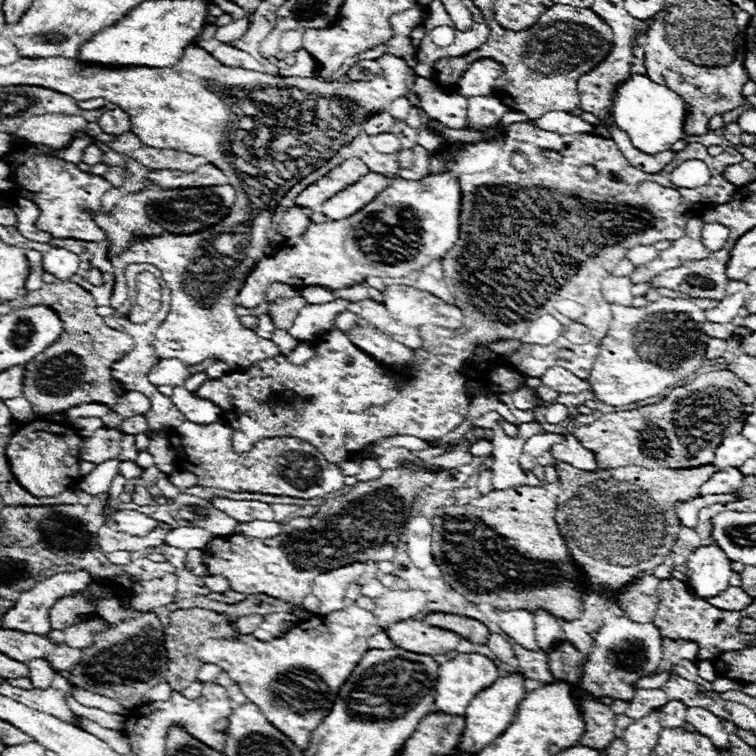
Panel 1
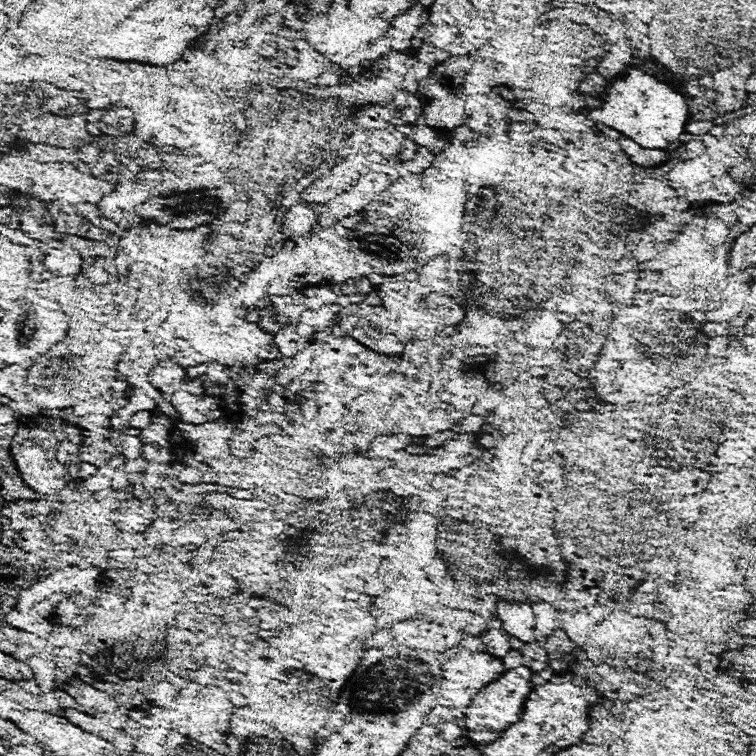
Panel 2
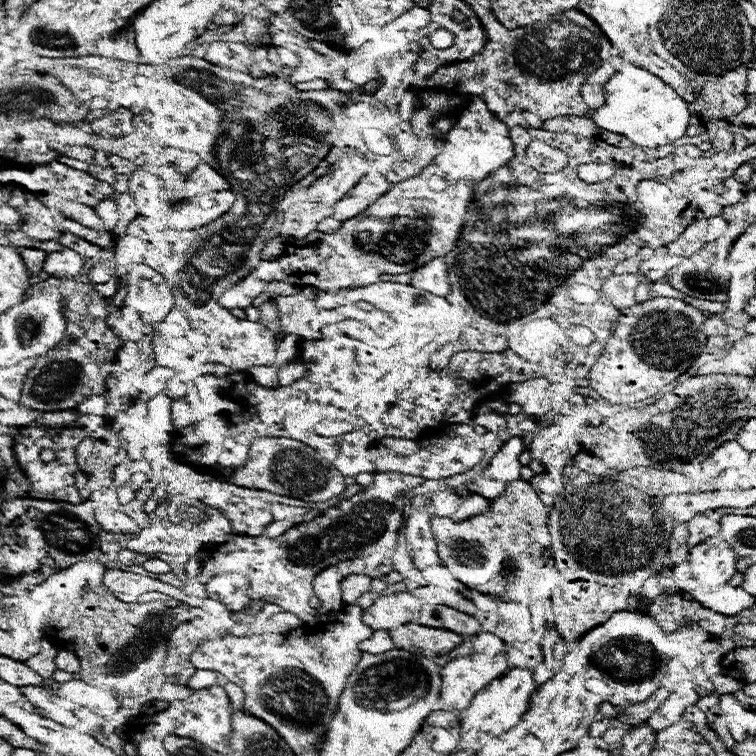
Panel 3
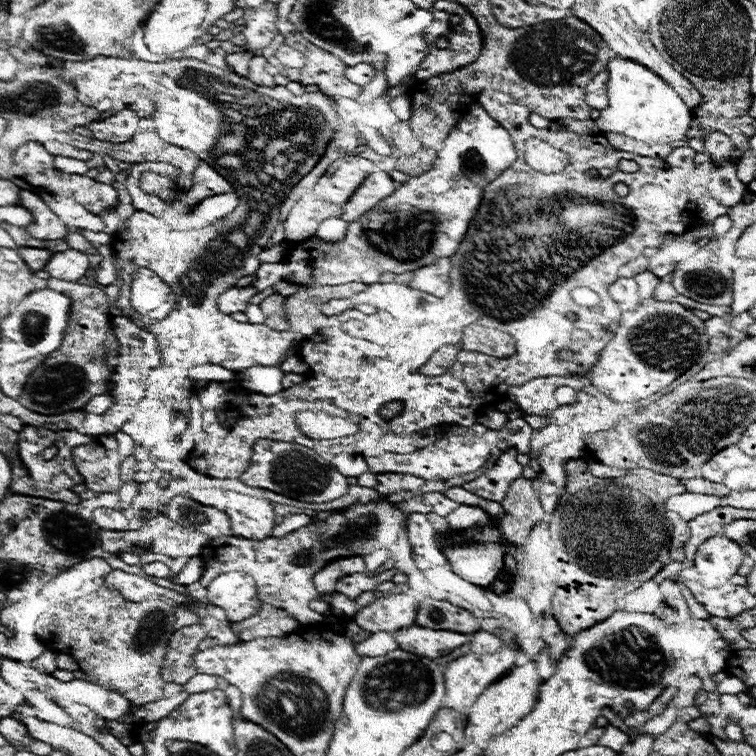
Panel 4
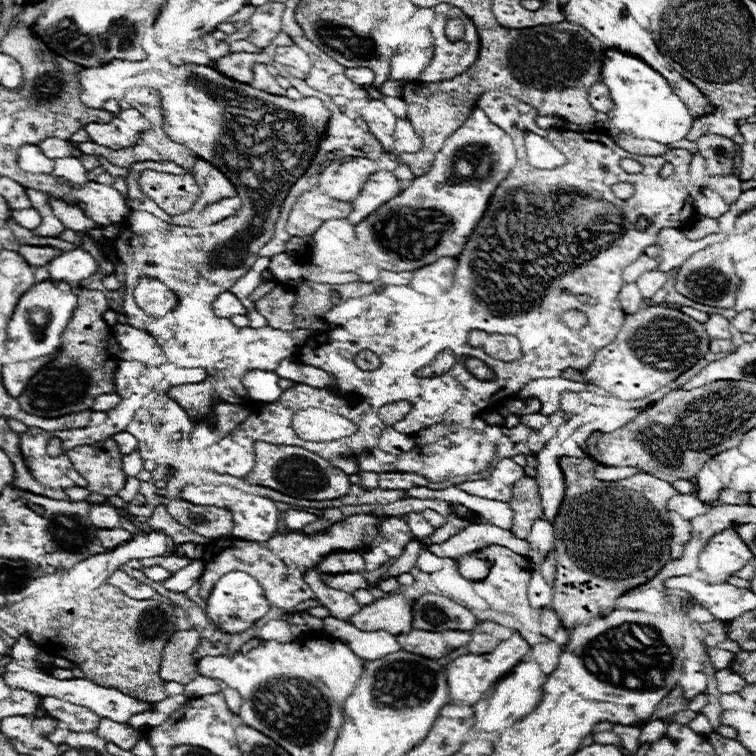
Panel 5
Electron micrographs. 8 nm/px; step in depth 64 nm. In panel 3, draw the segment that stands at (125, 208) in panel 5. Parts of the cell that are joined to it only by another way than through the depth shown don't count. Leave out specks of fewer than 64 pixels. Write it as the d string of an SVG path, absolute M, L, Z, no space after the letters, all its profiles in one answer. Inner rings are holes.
M58 162L40 168L40 190L56 194L64 200L82 202L92 208L96 208L102 200L114 196L114 188L110 184Z

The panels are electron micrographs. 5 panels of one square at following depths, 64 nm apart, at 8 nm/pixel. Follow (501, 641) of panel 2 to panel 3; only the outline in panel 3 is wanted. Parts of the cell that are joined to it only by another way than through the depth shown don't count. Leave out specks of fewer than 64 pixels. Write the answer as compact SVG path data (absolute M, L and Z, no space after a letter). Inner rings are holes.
M480 632L472 638L472 646L476 652L484 652L484 654L490 654L490 656L496 656L498 652L504 652L506 650L506 644L504 640L500 640L498 636L490 634L490 632Z

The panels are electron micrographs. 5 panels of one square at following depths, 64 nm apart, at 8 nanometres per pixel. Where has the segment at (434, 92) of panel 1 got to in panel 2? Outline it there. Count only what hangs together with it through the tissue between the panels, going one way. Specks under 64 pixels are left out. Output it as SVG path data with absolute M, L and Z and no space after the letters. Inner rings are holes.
M452 98L432 99L428 103L422 103L422 107L425 123L432 128L446 127L454 130L464 118L464 106Z

